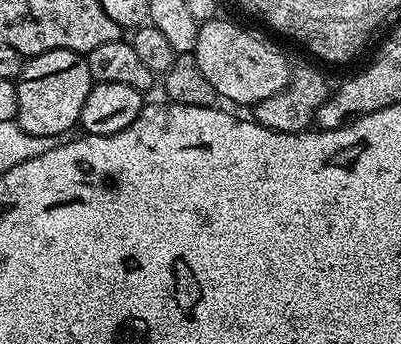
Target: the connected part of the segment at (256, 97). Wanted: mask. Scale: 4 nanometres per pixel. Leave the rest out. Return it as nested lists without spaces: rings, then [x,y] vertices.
[[[222,17],[208,19],[197,29],[197,40],[192,54],[197,58],[203,77],[211,81],[222,100],[252,105],[279,93],[289,85],[291,63],[277,47],[272,47],[265,39],[244,31],[237,23],[228,23]]]

